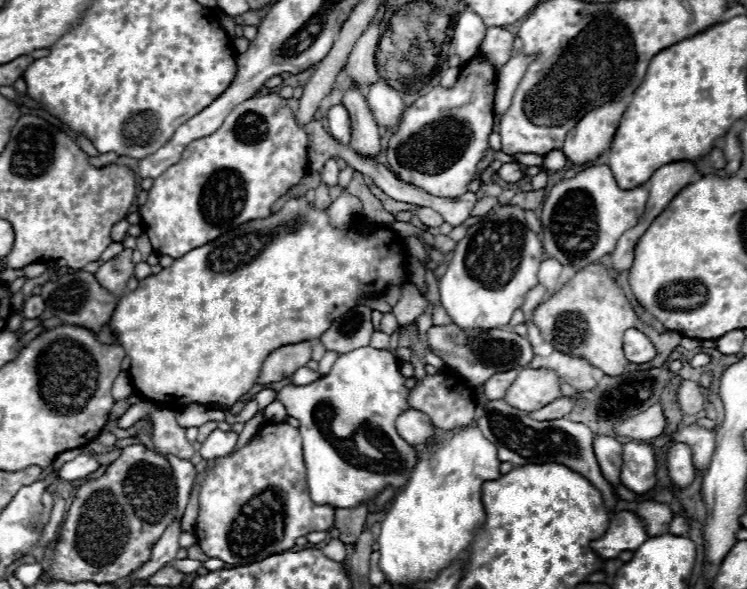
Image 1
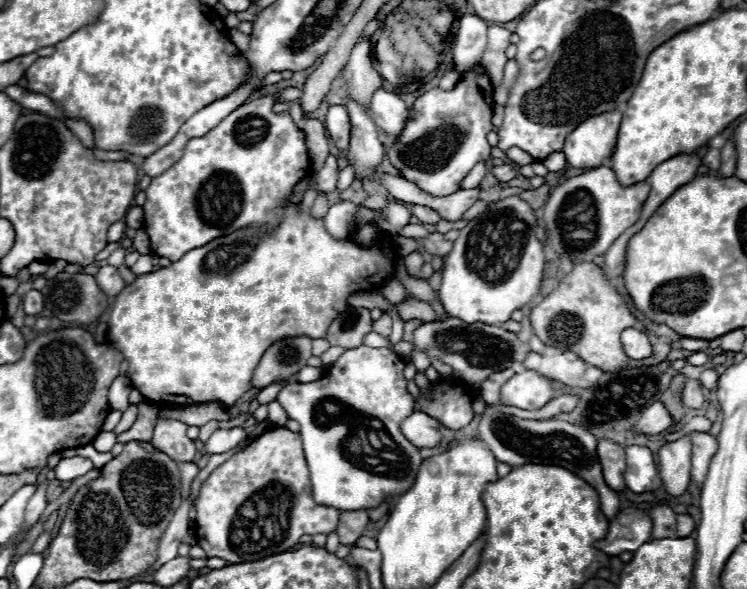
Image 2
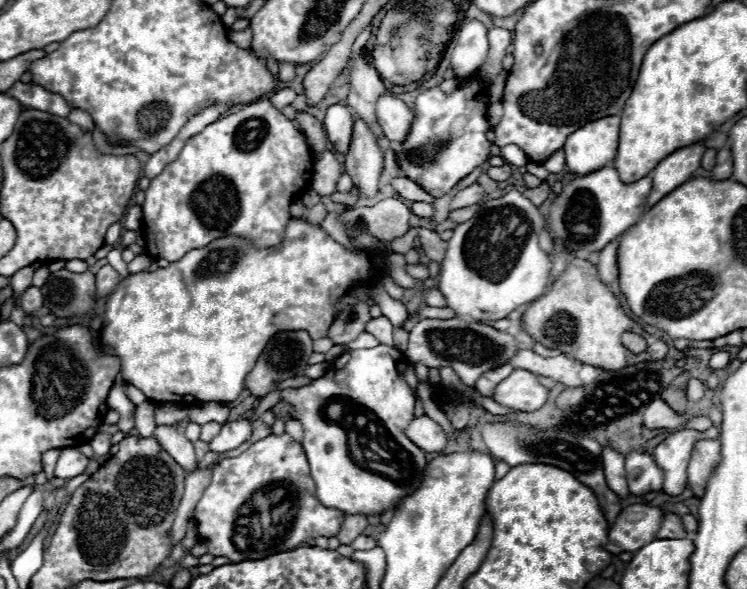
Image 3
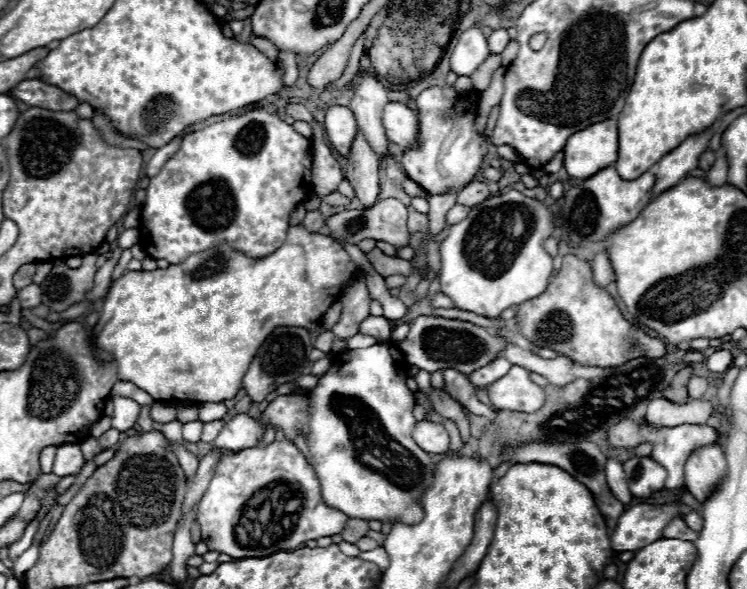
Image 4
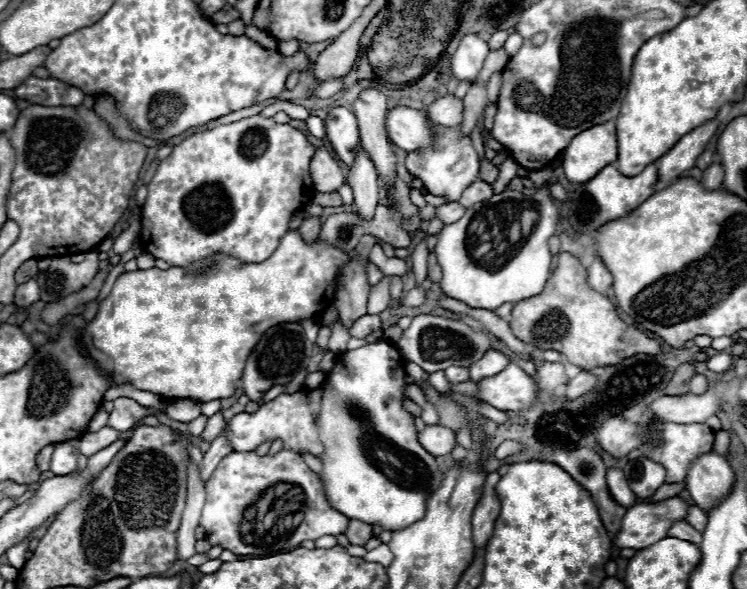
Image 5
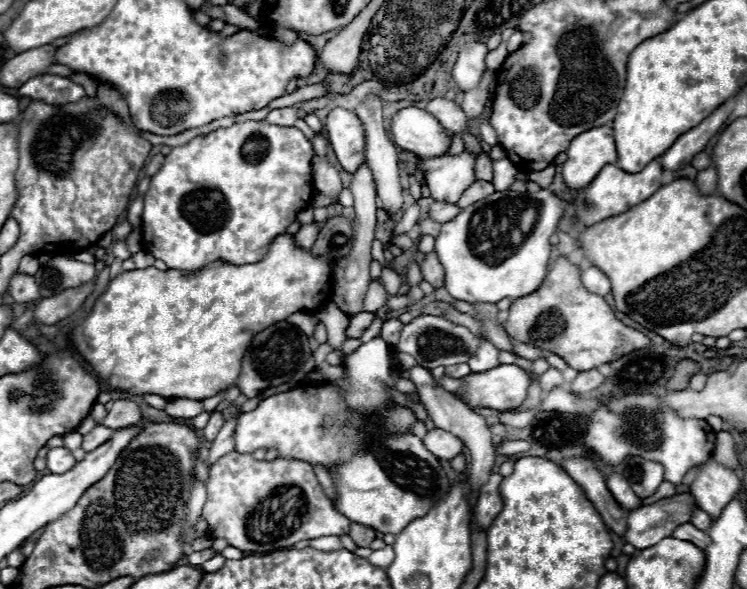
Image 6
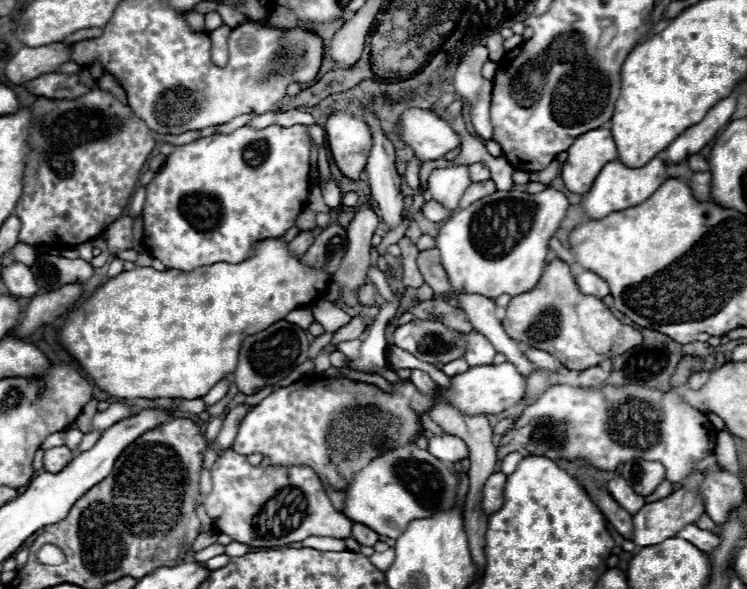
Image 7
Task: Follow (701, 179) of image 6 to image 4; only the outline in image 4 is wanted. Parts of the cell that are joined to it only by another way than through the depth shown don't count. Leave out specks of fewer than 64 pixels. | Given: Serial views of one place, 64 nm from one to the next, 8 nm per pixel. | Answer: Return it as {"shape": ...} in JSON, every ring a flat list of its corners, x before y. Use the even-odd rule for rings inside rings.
{"shape":[[726,154,718,156,714,166,706,172,706,182,710,182,712,186,722,186,726,184,728,180,728,160,726,160]]}

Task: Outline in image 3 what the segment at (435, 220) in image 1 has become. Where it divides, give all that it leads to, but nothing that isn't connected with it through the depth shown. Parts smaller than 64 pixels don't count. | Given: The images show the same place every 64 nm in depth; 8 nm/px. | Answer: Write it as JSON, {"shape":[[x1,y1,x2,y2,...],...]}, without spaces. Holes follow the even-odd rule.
{"shape":[[414,202,412,206,410,206,410,210,416,214,416,216,420,216,420,218,432,218,434,216,434,208,432,208,432,204,426,204,426,202]]}

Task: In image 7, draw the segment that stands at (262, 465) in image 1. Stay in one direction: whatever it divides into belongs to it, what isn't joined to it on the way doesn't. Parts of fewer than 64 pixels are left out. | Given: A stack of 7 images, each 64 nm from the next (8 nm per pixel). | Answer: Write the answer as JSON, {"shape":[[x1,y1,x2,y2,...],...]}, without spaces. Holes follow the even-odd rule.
{"shape":[[234,450,218,456,216,464,210,468,212,492,204,500,204,510,212,520,218,534,230,536,234,542,246,544,250,548,282,548,292,542,302,542,308,536,332,536,348,538,352,532,352,520,338,512,328,500,316,472,308,466,252,466,248,456,236,454]]}

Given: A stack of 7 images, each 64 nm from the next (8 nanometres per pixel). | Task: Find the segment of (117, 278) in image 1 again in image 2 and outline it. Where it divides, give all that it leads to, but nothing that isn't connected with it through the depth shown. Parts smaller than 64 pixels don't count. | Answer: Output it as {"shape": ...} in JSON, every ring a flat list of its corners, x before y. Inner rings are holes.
{"shape":[[110,264,102,266,94,278,96,278,96,282,100,282,100,288,108,296,116,296,124,288,124,280,122,280,122,276,120,276,116,266,110,266]]}

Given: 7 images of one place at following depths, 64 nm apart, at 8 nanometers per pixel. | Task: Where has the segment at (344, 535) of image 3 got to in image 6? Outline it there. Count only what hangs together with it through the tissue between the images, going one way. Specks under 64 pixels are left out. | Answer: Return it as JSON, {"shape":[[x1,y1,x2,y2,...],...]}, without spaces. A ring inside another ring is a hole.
{"shape":[[352,522,348,536,354,540,356,546,370,546,370,542,376,538,376,530,358,522]]}

